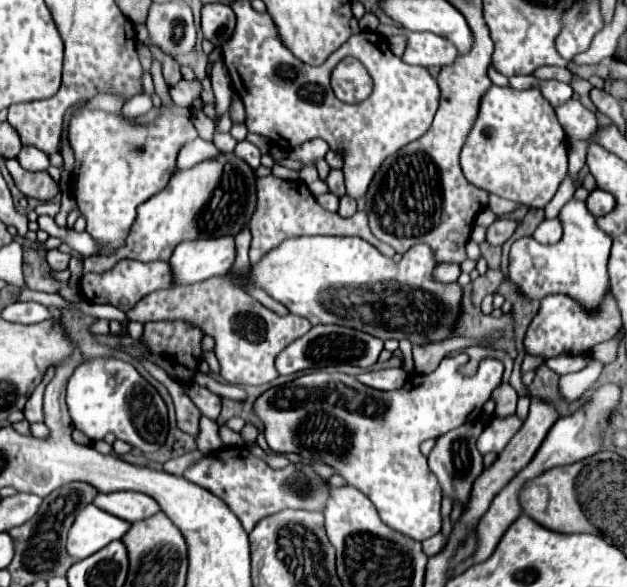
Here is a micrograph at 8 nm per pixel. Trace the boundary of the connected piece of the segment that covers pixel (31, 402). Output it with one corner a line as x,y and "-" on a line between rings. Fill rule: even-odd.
50,367
46,371
40,386
36,387
36,390
32,392
32,396
28,398
26,406
24,406
24,416
28,422
44,422
44,412
43,412
43,395
47,384
52,380
55,374
55,368

